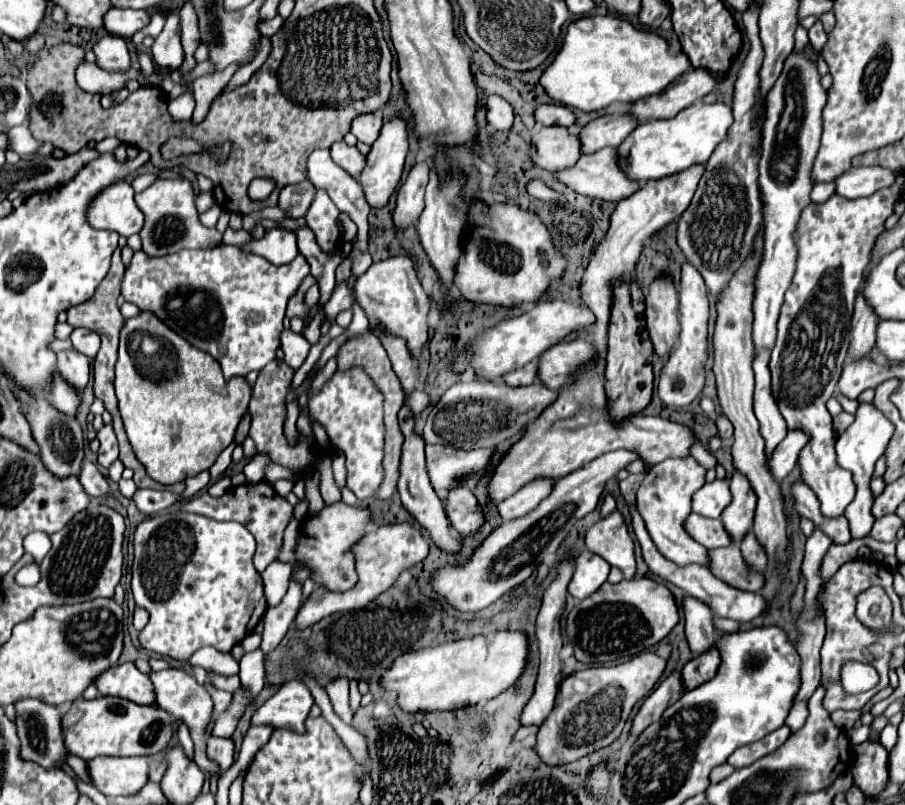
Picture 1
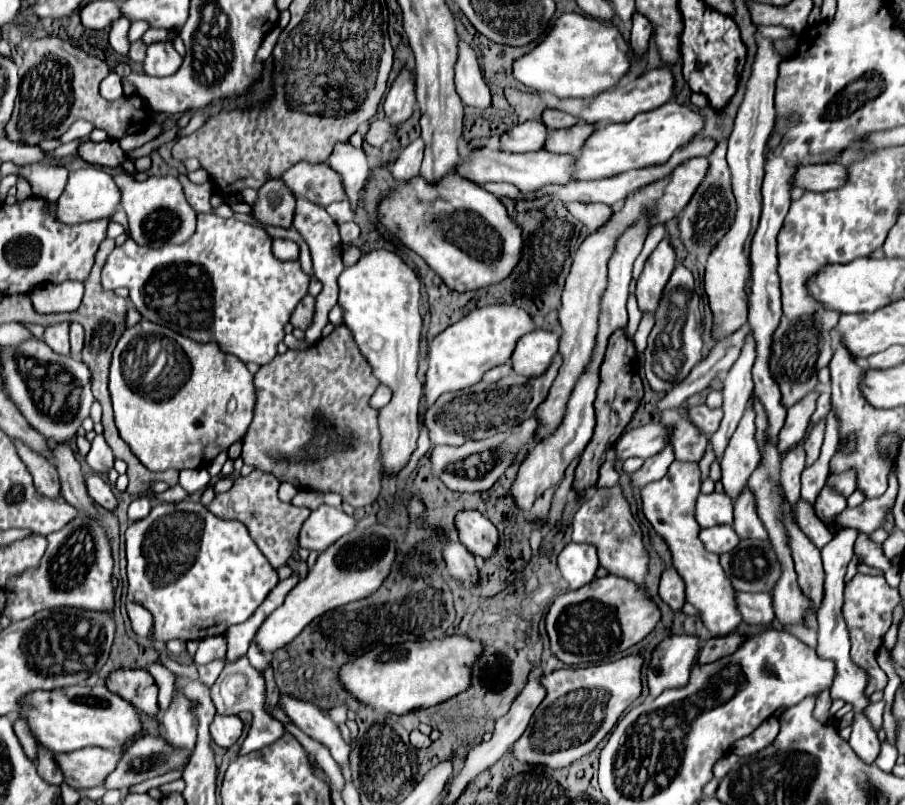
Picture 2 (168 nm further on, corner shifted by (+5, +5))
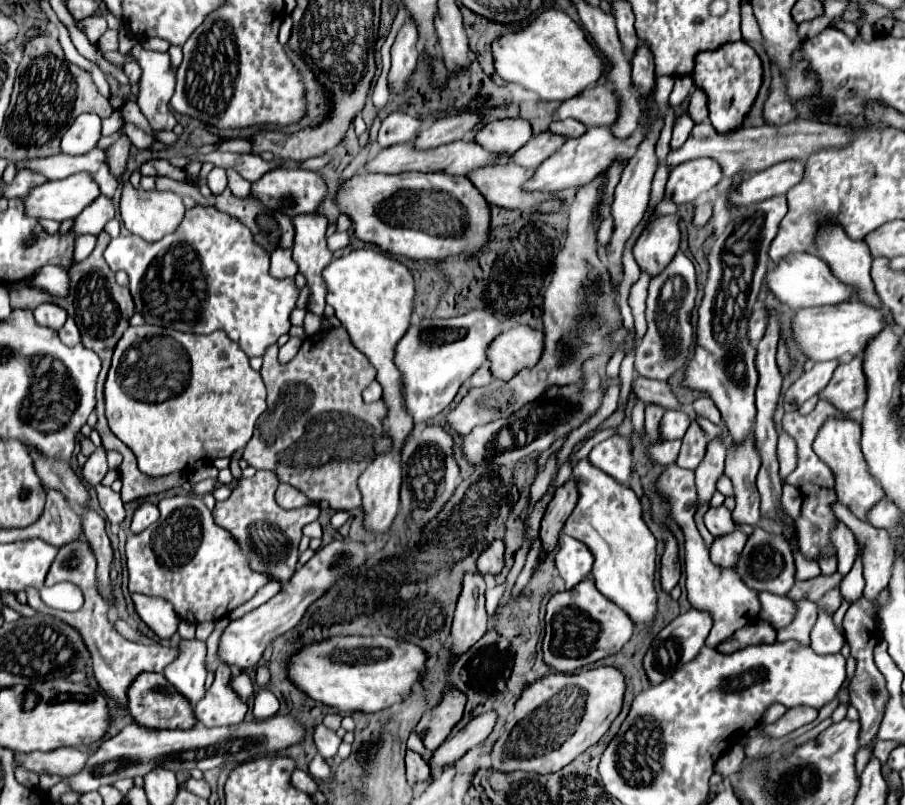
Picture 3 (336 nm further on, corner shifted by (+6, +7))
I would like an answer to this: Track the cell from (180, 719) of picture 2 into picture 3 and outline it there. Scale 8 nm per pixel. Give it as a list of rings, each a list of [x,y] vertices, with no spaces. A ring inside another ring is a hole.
[[[195,637],[195,639],[181,639],[177,649],[179,649],[179,655],[173,663],[165,667],[165,677],[195,707],[197,699],[205,695],[203,685],[207,677],[207,665],[205,665],[207,645],[205,641]]]

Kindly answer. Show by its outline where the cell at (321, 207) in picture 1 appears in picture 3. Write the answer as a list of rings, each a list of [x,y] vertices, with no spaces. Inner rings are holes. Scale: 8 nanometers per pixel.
[[[313,213],[297,215],[297,219],[293,219],[293,225],[295,225],[293,261],[297,263],[299,273],[305,275],[307,287],[311,289],[307,311],[323,315],[325,283],[321,279],[321,271],[333,259],[333,253],[329,251],[325,241],[327,219],[323,215],[313,215]]]

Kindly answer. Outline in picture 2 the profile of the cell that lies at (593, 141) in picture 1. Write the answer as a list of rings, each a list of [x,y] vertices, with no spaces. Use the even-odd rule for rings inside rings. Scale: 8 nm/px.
[[[578,123],[578,125],[566,127],[566,129],[556,129],[550,133],[544,149],[554,151],[554,153],[576,155],[584,147],[588,137],[596,131],[596,127],[598,125],[594,125],[594,123]]]

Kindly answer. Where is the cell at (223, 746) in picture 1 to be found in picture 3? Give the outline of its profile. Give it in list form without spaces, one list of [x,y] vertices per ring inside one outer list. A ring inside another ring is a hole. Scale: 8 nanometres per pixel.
[[[219,663],[213,685],[195,705],[195,717],[205,727],[237,725],[249,711],[247,703],[231,689],[229,683],[231,683],[231,669],[225,667],[225,663]]]

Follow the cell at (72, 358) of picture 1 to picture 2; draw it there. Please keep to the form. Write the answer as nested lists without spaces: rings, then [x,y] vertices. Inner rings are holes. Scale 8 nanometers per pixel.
[[[68,323],[46,327],[46,333],[42,337],[46,345],[60,355],[70,355],[70,341],[68,341]]]

